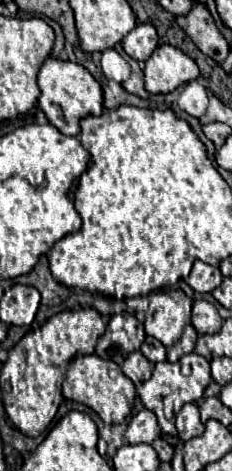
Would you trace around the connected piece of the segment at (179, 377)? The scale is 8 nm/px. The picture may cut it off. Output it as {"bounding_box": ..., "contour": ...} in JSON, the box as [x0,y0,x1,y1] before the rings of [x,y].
{"bounding_box":[139,353,211,437],"contour":[[[189,353],[187,357],[183,357],[181,361],[177,363],[169,363],[169,361],[163,361],[163,363],[157,363],[155,369],[153,369],[153,375],[149,381],[143,383],[143,387],[139,389],[139,397],[143,401],[143,405],[147,409],[151,409],[157,419],[159,419],[159,425],[163,429],[163,433],[169,433],[169,435],[175,435],[177,437],[177,429],[173,425],[173,421],[169,421],[165,415],[163,415],[163,403],[161,399],[173,391],[179,393],[179,401],[175,401],[175,411],[179,409],[179,405],[185,405],[185,403],[195,403],[203,397],[203,391],[205,387],[211,383],[211,369],[209,369],[209,361],[197,353]]]}

